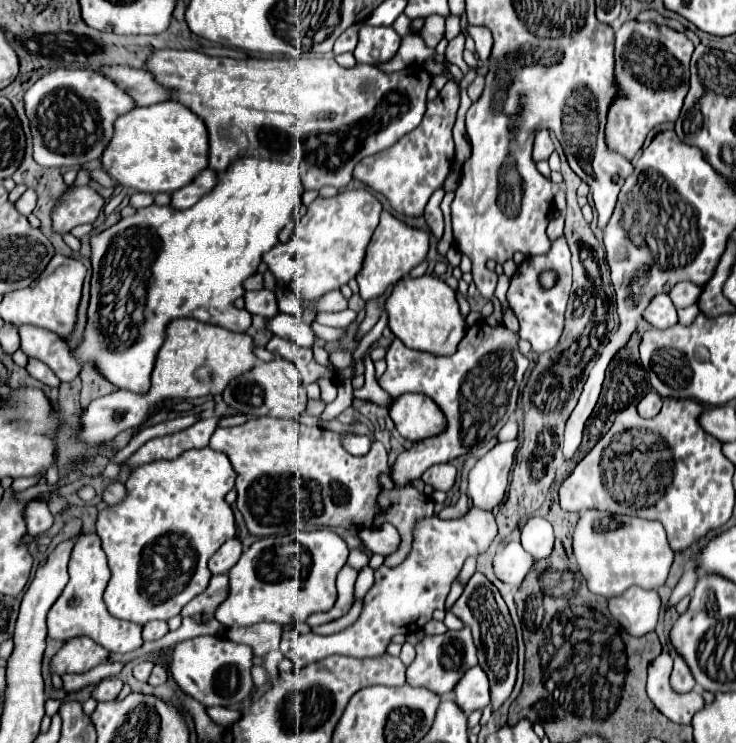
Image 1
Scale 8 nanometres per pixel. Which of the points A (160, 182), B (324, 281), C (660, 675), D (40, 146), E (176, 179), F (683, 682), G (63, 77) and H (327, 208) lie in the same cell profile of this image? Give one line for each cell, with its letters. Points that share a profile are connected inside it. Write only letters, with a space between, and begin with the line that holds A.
A E
B H
C
D G
F

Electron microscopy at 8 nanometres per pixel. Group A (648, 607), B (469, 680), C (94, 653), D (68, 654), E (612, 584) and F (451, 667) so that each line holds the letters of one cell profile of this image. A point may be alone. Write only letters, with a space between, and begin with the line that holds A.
A
B
C D
E
F

